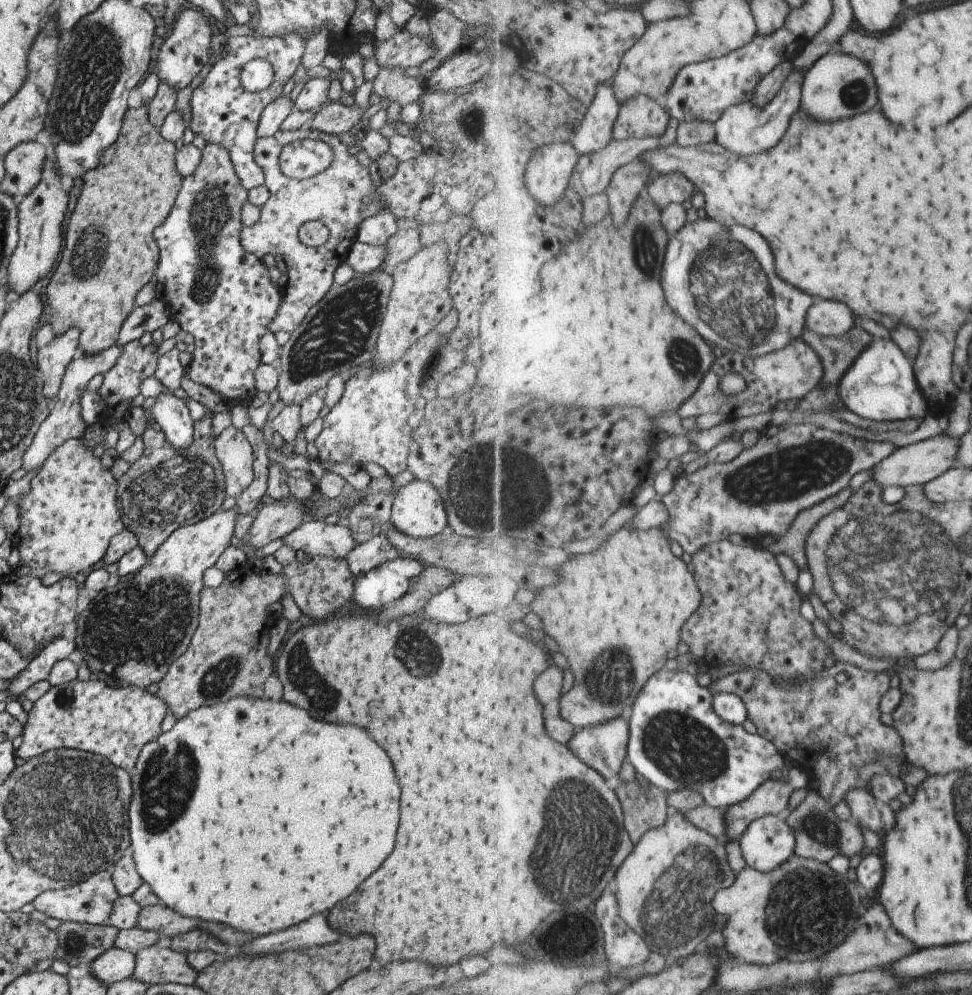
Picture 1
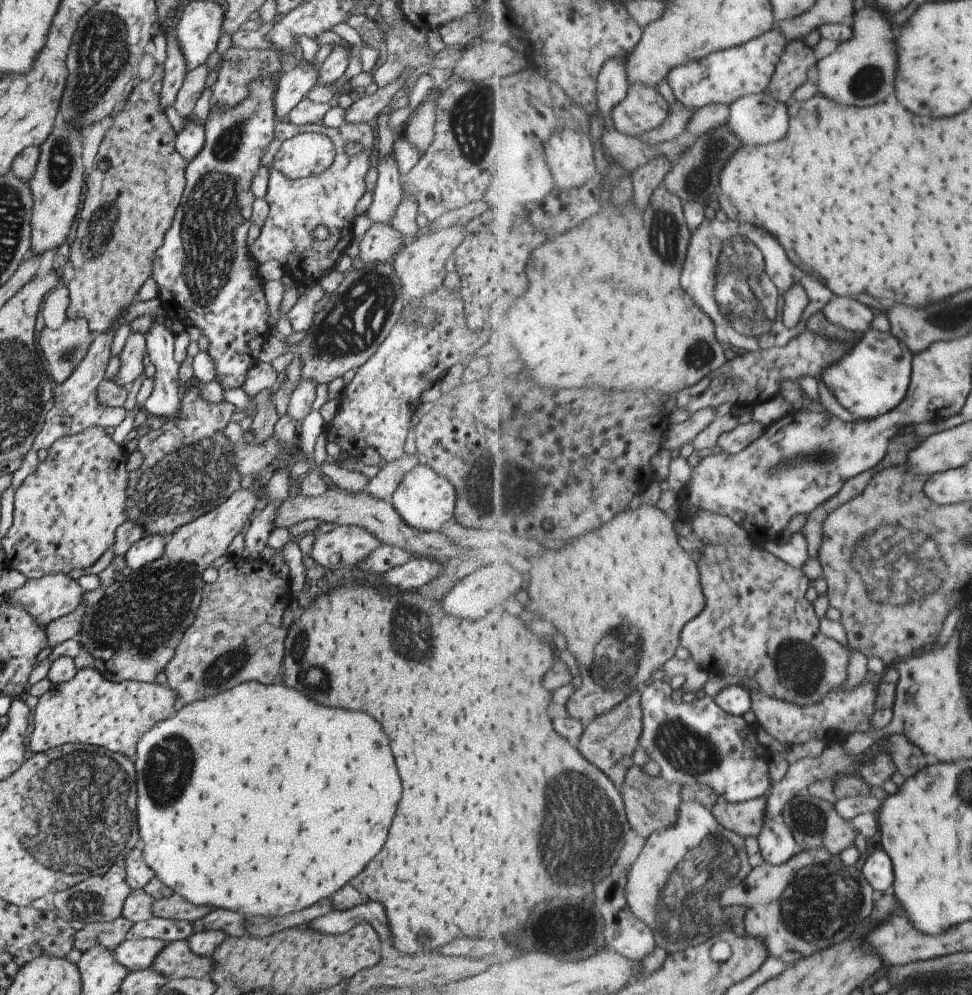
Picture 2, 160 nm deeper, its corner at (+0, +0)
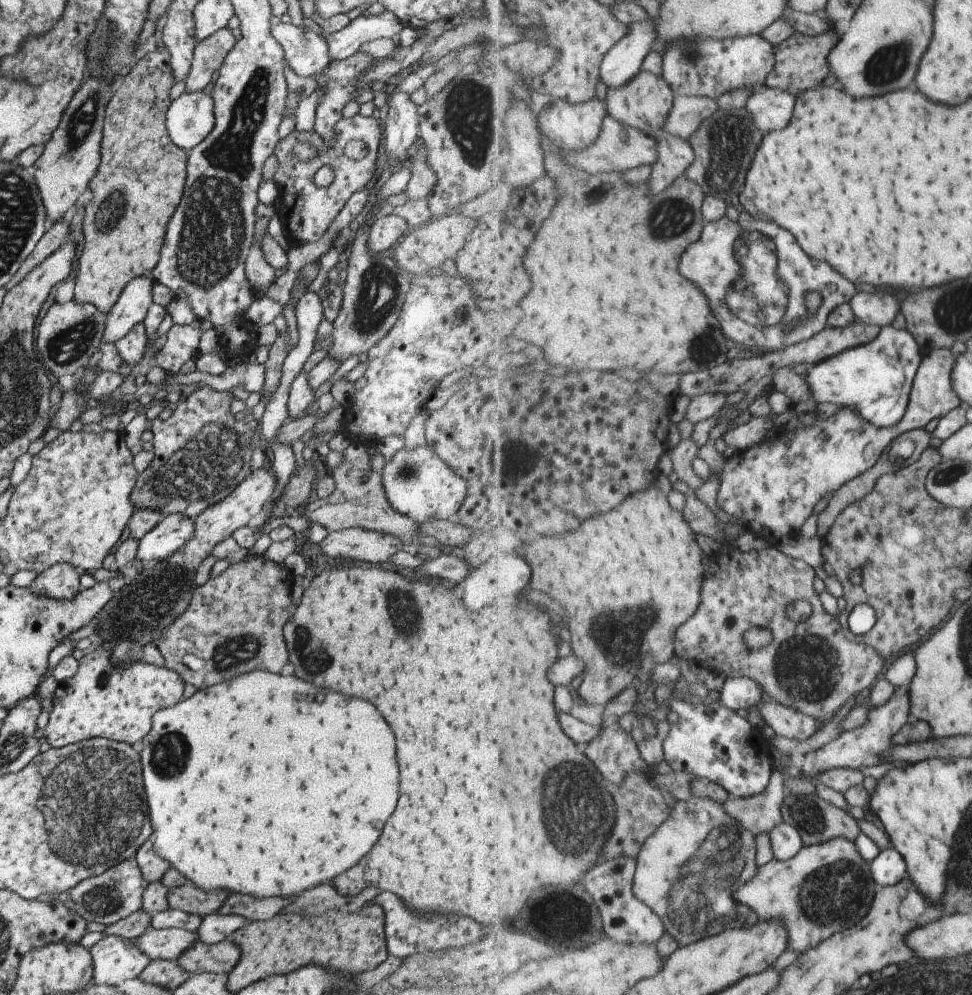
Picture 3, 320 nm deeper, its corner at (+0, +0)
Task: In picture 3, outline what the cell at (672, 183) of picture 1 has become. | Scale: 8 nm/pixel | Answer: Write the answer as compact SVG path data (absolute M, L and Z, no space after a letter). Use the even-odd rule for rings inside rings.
M748 108L719 109L711 118L699 127L699 130L691 137L692 145L696 148L696 159L686 171L692 181L697 181L704 188L707 195L721 196L729 200L736 211L741 212L737 196L743 190L743 184L747 180L747 172L751 170L751 156L747 150L753 150L753 158L763 142L763 134L756 127Z

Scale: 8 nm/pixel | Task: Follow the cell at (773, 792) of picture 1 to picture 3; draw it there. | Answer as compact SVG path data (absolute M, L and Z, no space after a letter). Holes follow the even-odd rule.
M909 688L903 694L895 694L891 700L883 706L866 709L867 720L862 725L855 727L849 731L841 733L839 738L833 742L829 742L820 748L808 752L805 755L803 764L803 772L807 778L819 779L819 776L824 772L833 769L849 767L852 769L863 770L866 766L873 766L881 763L888 763L884 758L884 754L892 749L891 738L897 734L911 718L912 698L909 694Z

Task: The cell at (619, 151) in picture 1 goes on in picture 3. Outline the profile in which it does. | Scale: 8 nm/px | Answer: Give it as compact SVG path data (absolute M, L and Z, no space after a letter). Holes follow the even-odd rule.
M675 95L675 104L659 136L667 132L689 139L719 109L720 104L715 97Z

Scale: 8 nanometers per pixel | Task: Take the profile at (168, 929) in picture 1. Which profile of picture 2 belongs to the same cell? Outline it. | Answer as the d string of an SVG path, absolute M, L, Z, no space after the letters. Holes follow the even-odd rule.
M179 893L155 899L151 908L153 917L186 920L190 923L212 911L211 906L194 905L186 901Z

